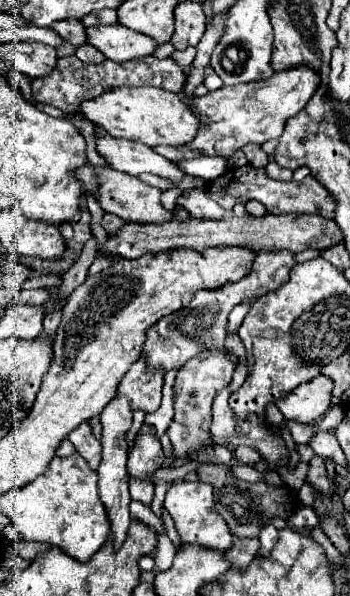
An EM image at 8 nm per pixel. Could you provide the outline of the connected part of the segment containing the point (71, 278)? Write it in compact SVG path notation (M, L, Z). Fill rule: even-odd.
M90 237L82 249L82 255L80 259L64 273L64 283L60 287L60 295L68 297L76 287L80 287L84 281L86 281L86 273L88 273L88 267L92 265L94 261L94 247L96 247L96 237Z

